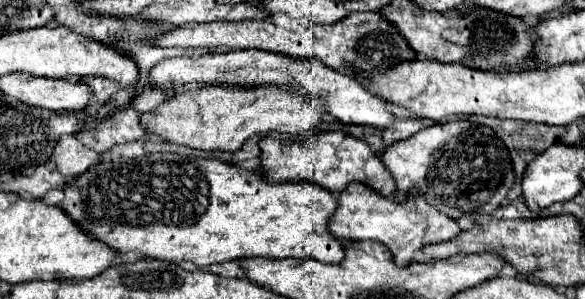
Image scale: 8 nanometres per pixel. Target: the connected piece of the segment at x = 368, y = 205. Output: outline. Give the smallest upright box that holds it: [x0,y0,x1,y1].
[328,182,462,266]

